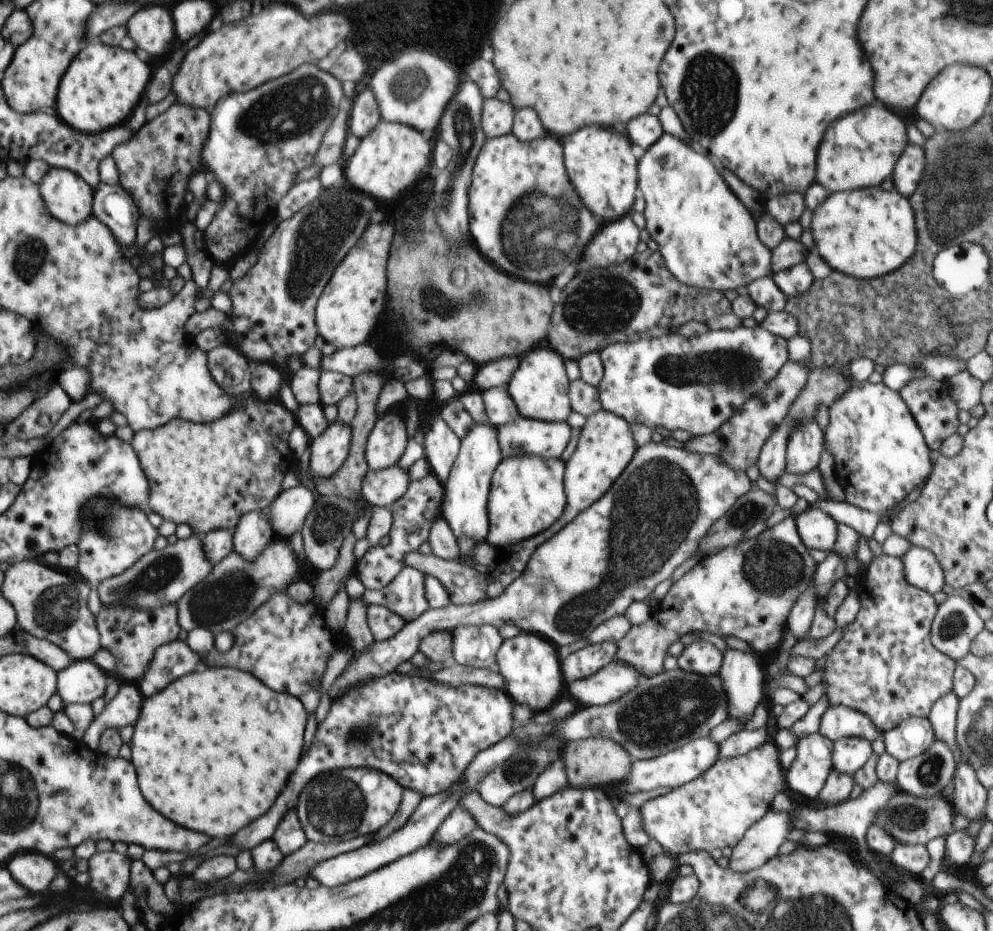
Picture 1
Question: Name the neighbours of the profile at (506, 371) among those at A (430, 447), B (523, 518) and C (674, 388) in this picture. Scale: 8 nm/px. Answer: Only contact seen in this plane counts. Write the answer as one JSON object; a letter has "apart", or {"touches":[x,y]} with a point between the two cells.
{"A":"apart","B":"apart","C":"apart"}

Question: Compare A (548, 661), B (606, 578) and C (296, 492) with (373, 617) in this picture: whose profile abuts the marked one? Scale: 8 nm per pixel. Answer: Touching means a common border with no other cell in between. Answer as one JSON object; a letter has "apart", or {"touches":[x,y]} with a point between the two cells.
{"A":"apart","B":{"touches":[392,635]},"C":"apart"}

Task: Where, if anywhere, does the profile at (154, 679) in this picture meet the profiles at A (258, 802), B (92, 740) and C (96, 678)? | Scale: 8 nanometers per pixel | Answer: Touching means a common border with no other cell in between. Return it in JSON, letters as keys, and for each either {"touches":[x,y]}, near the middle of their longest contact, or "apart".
{"A":{"touches":[172,681]},"B":{"touches":[139,691]},"C":"apart"}

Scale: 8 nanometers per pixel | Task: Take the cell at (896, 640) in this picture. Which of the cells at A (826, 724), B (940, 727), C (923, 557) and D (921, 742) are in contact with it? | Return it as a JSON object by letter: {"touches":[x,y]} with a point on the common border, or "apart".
{"A":{"touches":[861,713]},"B":{"touches":[935,701]},"C":{"touches":[912,583]},"D":{"touches":[903,721]}}

